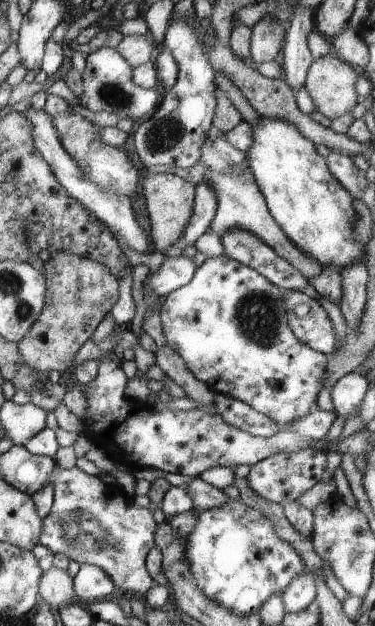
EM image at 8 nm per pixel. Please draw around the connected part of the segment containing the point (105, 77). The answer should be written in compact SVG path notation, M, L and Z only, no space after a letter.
M102 47L95 52L87 55L85 58L86 67L84 72L82 72L83 78L83 94L78 97L79 103L82 107L91 110L92 112L100 112L101 110L106 110L106 112L115 113L120 119L132 119L134 121L142 116L146 116L150 112L152 115L154 108L157 108L162 97L162 90L158 89L145 89L136 86L131 79L133 68L128 64L128 61L112 47Z

